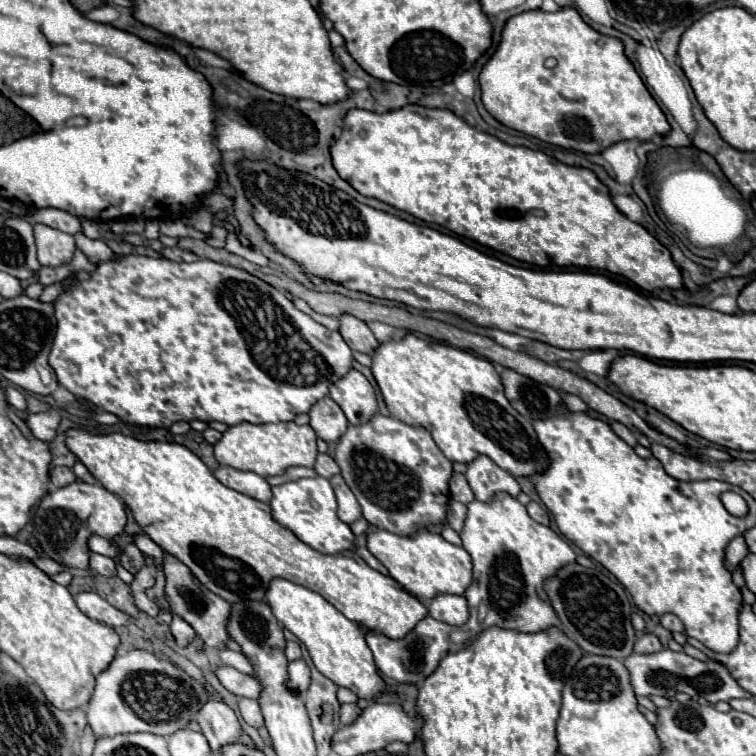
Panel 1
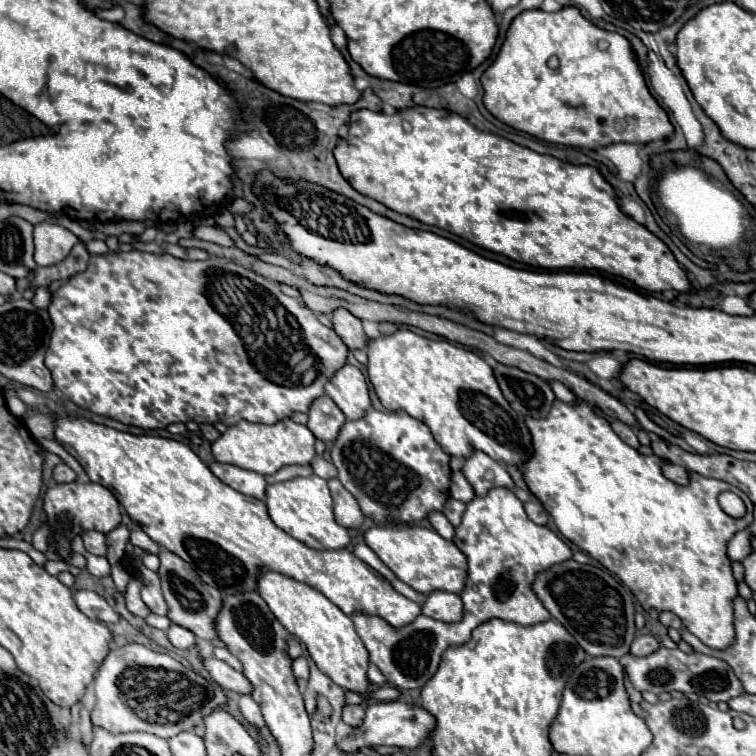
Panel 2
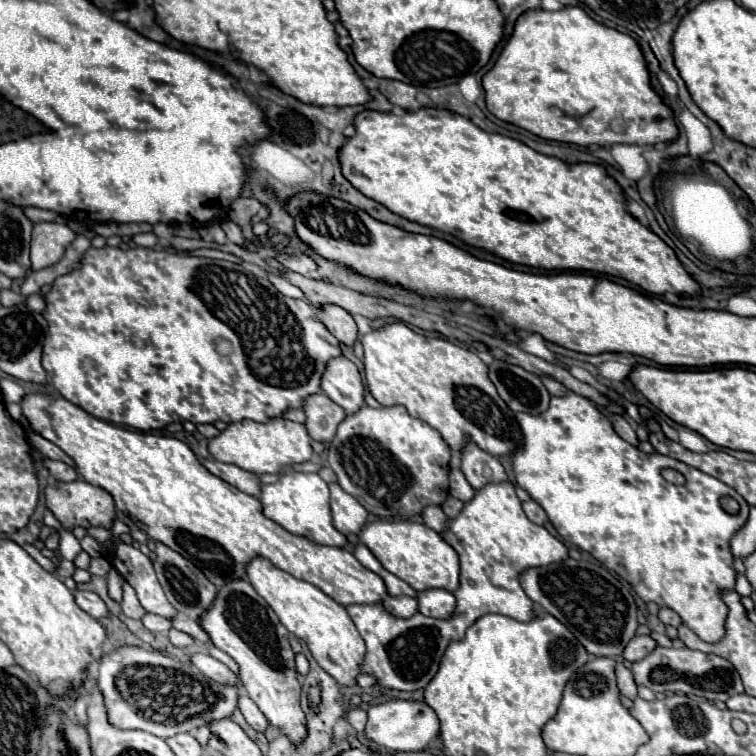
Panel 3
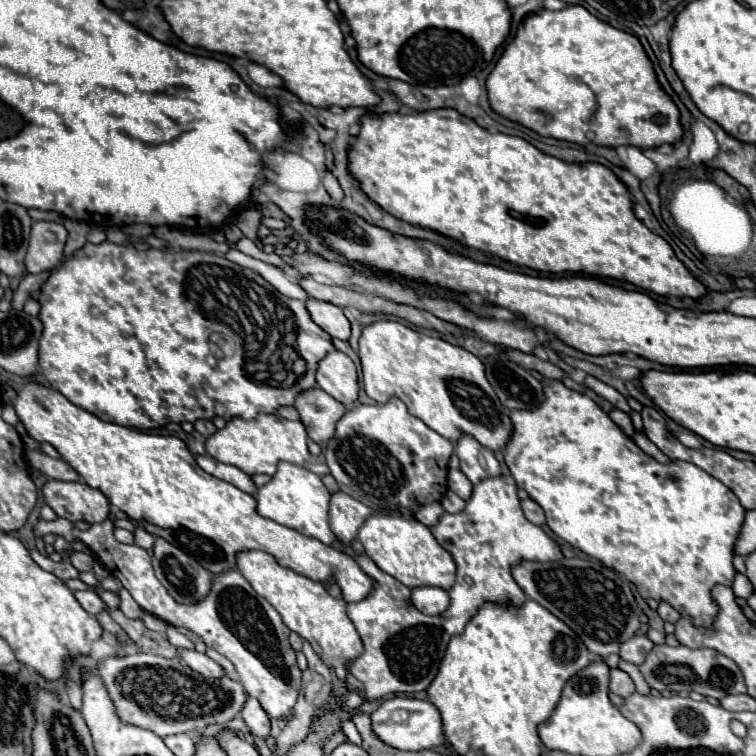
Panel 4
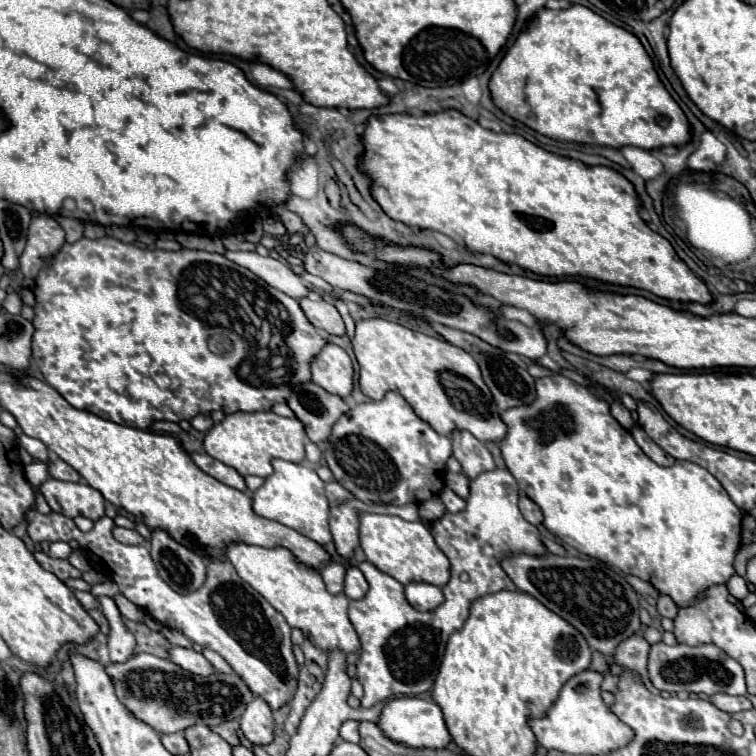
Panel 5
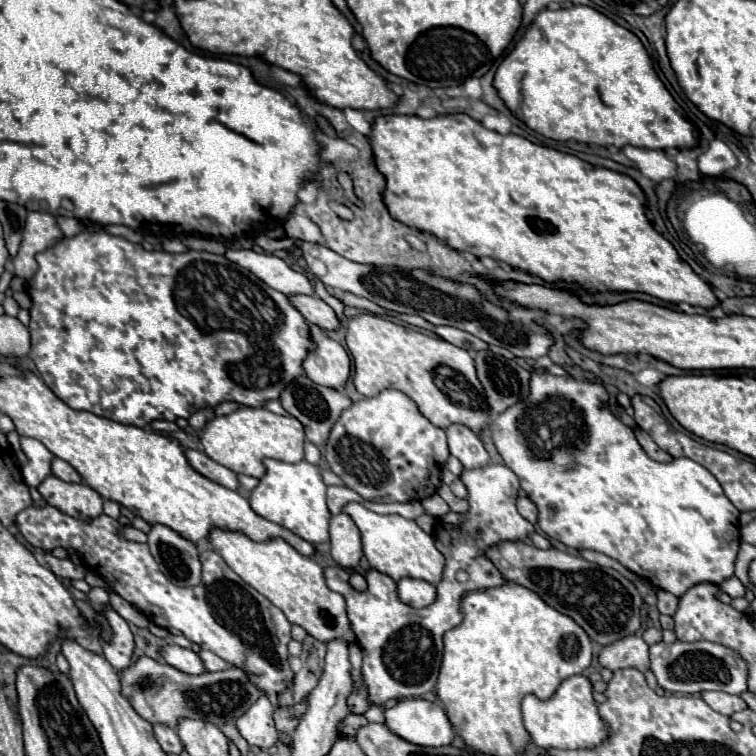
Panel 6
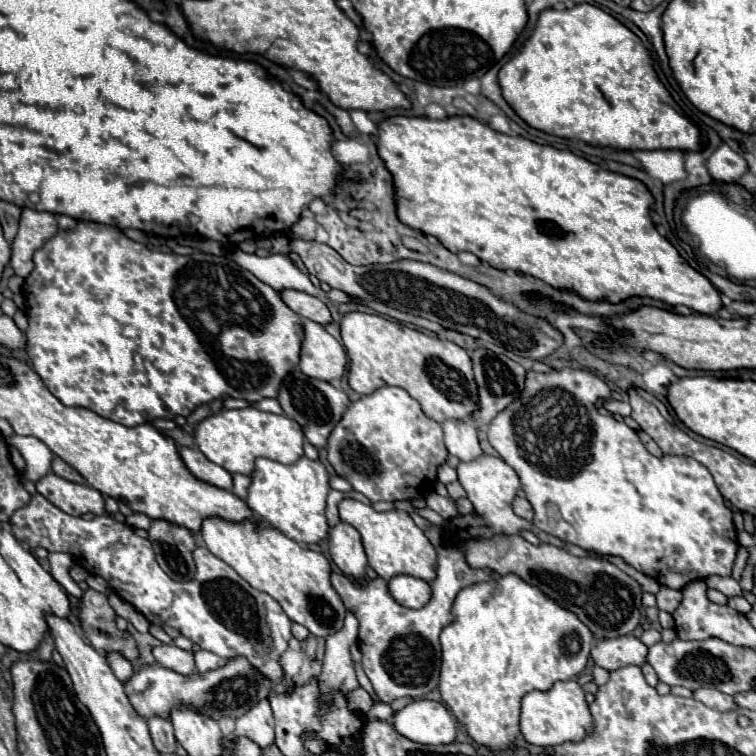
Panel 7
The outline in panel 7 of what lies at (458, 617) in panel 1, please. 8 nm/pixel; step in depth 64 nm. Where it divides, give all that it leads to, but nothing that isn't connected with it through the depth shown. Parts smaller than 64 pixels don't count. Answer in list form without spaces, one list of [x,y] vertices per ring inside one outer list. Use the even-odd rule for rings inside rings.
[[[398,574],[390,578],[388,592],[400,606],[406,606],[406,608],[422,608],[430,600],[428,582],[406,574]]]

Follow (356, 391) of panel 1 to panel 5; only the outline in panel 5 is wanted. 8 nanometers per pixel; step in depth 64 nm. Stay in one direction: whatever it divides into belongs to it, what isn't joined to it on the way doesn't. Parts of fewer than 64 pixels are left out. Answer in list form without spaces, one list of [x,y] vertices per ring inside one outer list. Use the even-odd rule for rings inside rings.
[[[328,342],[320,350],[320,354],[314,356],[310,364],[310,372],[312,372],[312,382],[322,386],[324,390],[338,394],[342,398],[350,396],[354,386],[352,382],[354,368],[350,356],[340,346]]]

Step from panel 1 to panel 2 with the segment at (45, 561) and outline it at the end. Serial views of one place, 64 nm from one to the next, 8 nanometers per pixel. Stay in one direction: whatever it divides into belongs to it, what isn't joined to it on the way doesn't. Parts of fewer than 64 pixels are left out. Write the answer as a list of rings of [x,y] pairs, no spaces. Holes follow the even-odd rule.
[[[48,560],[45,564],[45,569],[49,574],[52,574],[54,576],[60,574],[61,572],[71,572],[74,576],[77,576],[81,573],[81,569],[78,569],[72,565],[69,565],[68,563],[62,561],[62,560]]]

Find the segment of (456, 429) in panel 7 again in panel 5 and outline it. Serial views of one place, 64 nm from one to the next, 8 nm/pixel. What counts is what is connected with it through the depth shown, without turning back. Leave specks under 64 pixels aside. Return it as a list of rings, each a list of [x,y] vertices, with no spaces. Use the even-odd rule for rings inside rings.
[[[454,430],[450,434],[450,442],[454,450],[452,456],[462,464],[462,470],[468,478],[474,478],[484,470],[496,468],[492,454],[484,446],[484,442],[474,438],[468,430]]]

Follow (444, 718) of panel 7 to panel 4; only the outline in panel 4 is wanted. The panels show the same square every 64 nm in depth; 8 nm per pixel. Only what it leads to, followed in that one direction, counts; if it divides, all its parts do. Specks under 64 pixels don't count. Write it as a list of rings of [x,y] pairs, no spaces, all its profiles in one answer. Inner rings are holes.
[[[396,696],[396,698],[382,702],[382,706],[376,712],[372,712],[372,730],[388,746],[394,746],[400,750],[436,748],[436,746],[442,746],[446,742],[438,708],[428,700],[406,698],[406,696]]]

